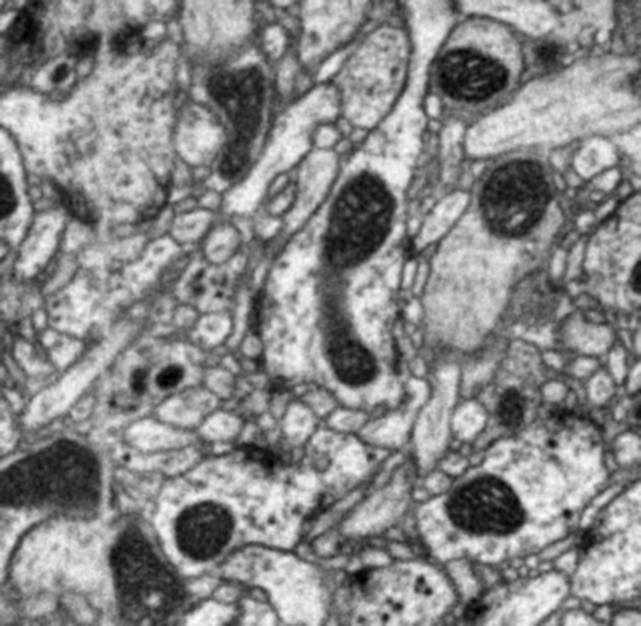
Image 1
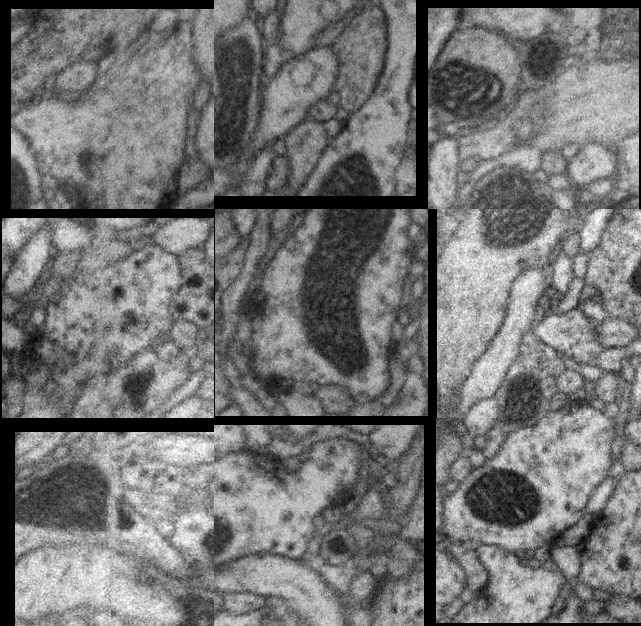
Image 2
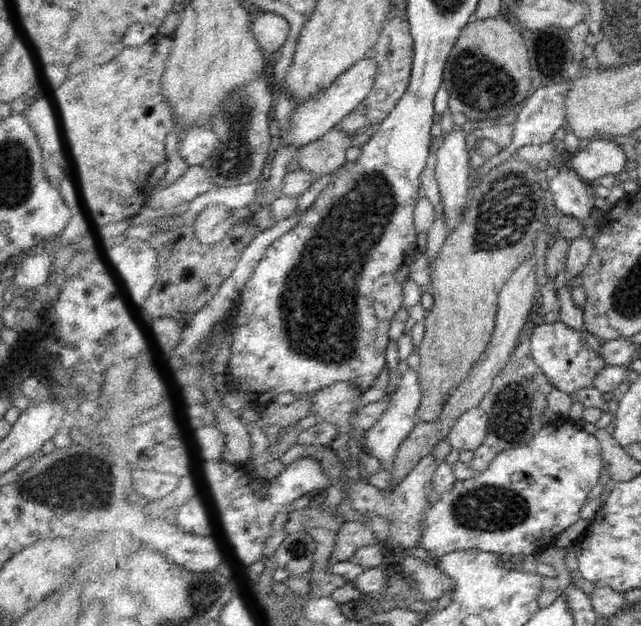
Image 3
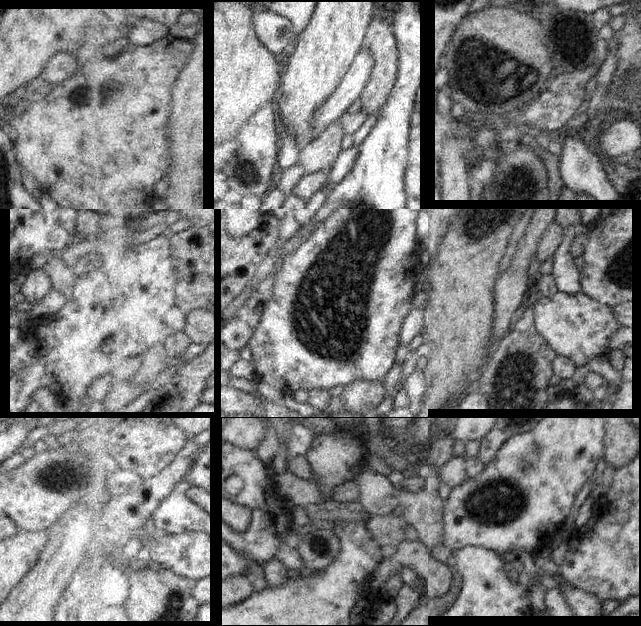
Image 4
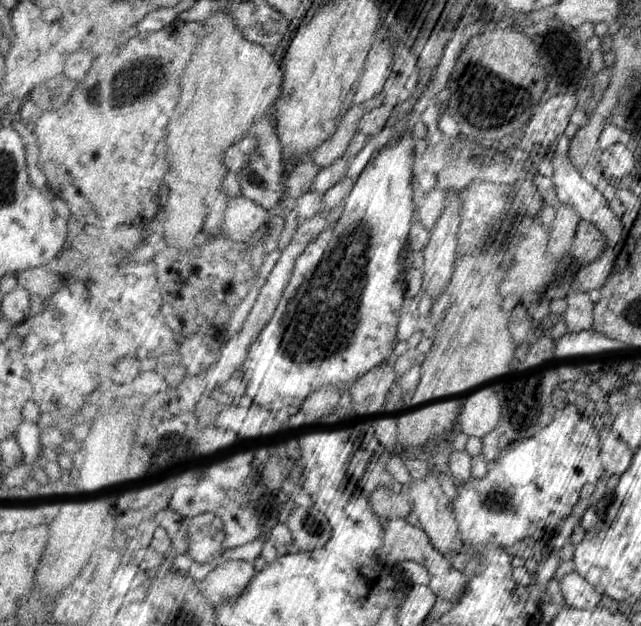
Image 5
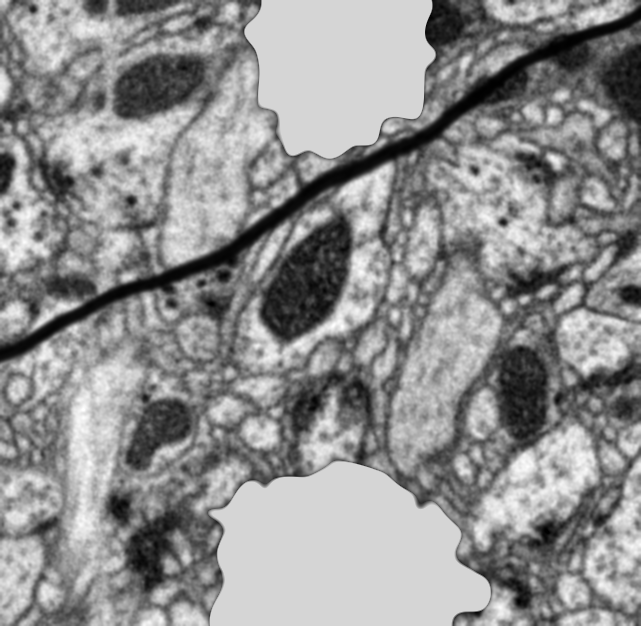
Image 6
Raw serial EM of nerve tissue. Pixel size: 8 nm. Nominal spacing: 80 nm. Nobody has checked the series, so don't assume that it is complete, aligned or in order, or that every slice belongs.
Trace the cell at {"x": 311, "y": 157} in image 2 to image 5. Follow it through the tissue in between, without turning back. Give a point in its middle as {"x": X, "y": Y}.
{"x": 328, "y": 153}

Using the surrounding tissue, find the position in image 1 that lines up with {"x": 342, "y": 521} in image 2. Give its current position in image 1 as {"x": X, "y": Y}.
{"x": 330, "y": 518}

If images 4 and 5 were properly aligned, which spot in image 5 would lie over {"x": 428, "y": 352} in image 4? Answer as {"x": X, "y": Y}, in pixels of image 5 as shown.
{"x": 439, "y": 365}

